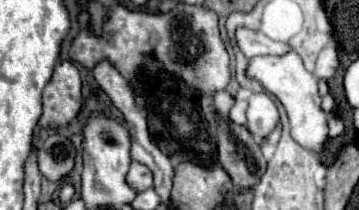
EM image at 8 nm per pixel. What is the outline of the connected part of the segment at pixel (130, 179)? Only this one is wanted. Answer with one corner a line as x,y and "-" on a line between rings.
132,161
130,165
130,171
126,175
126,183
136,191
136,193
142,193
146,191
148,187
152,187
152,173
146,165
140,165
138,161

